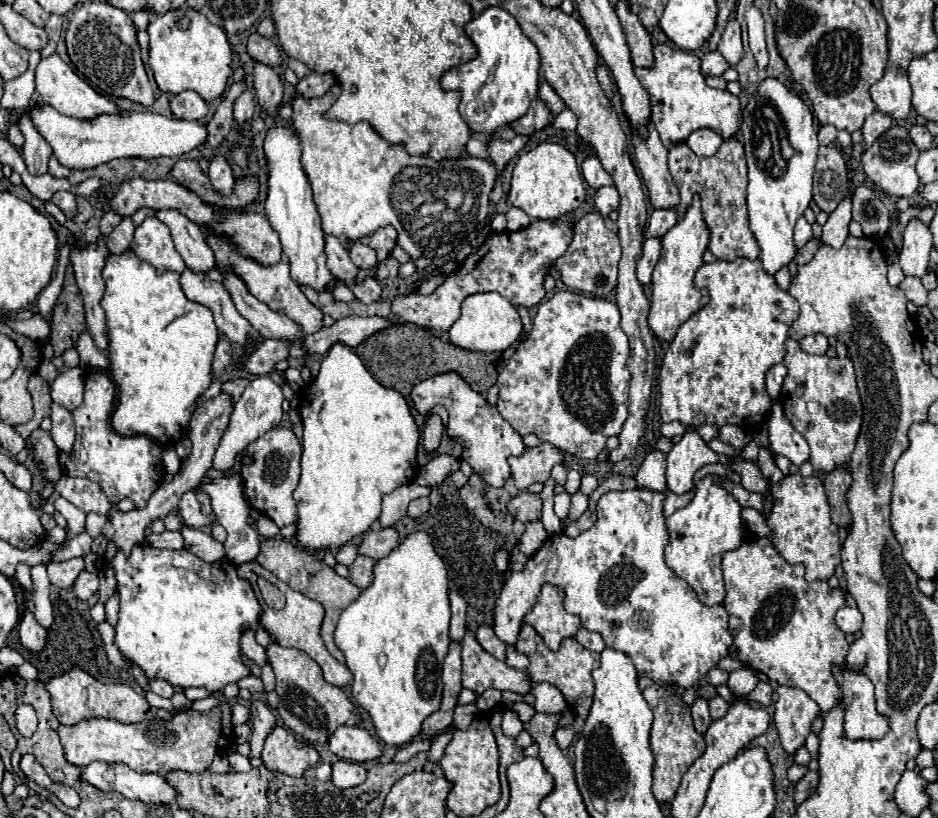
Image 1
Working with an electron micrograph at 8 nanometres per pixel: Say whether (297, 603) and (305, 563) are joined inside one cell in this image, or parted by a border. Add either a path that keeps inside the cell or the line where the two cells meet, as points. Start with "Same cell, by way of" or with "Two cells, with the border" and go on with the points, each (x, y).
Two cells, with the border (275, 575), (279, 580), (286, 582), (293, 590), (301, 592), (301, 594), (308, 596), (311, 600), (320, 602), (324, 609)

